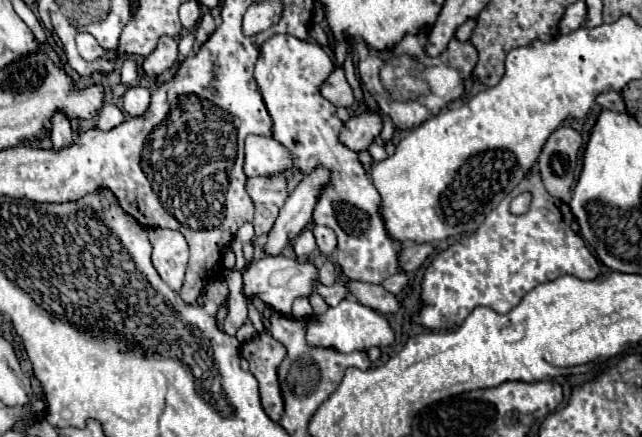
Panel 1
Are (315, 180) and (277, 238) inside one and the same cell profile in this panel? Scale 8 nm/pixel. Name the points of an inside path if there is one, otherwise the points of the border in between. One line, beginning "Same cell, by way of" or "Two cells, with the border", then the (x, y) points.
Same cell, by way of (280, 230)

